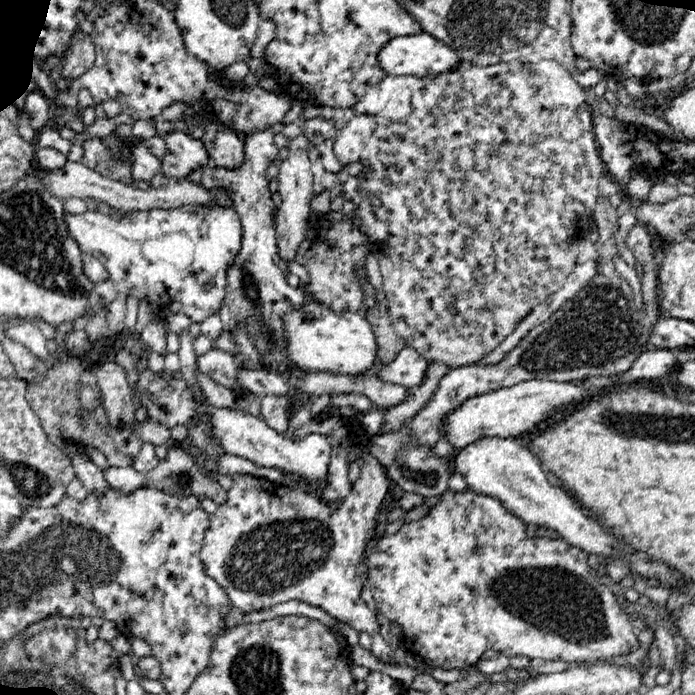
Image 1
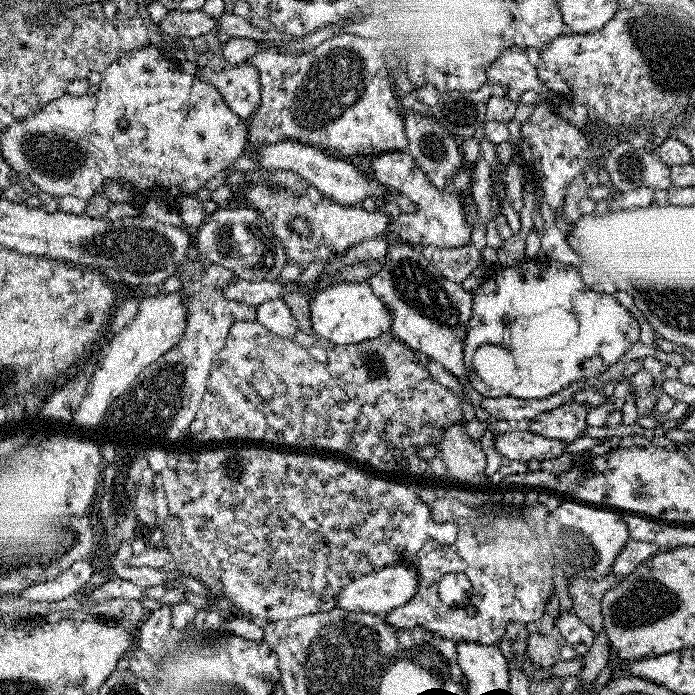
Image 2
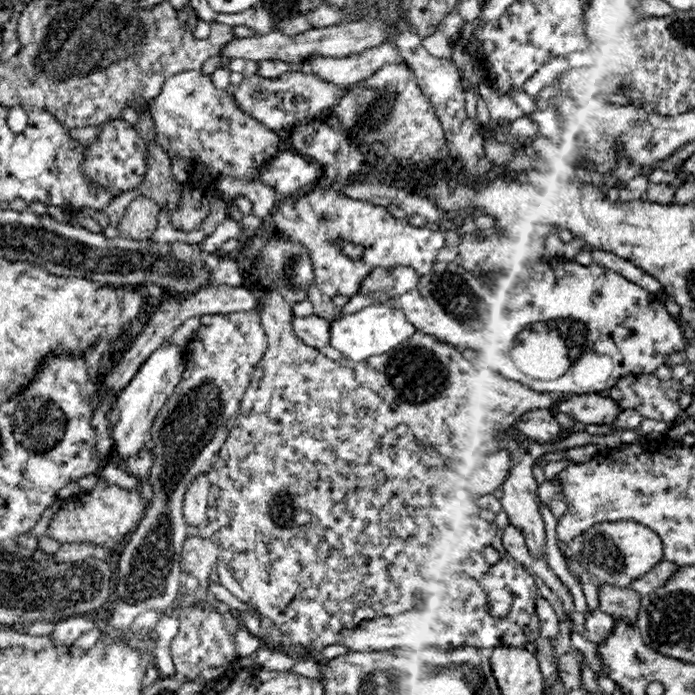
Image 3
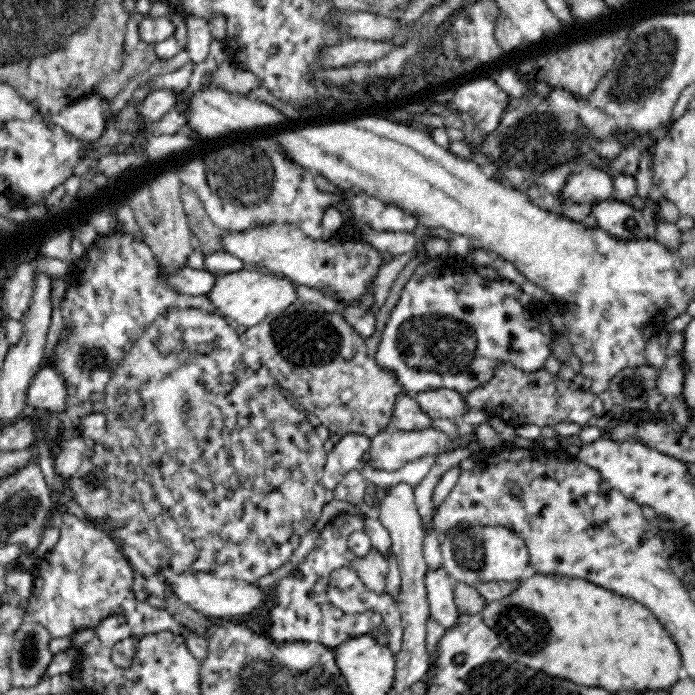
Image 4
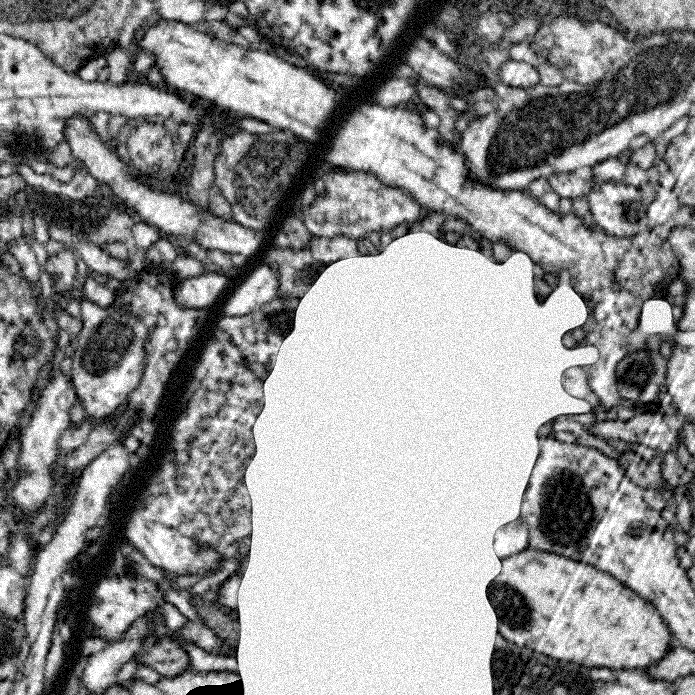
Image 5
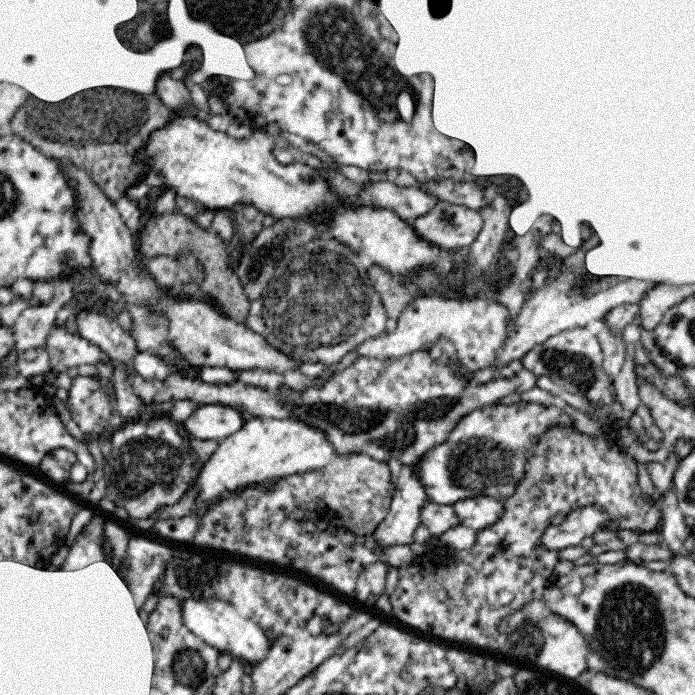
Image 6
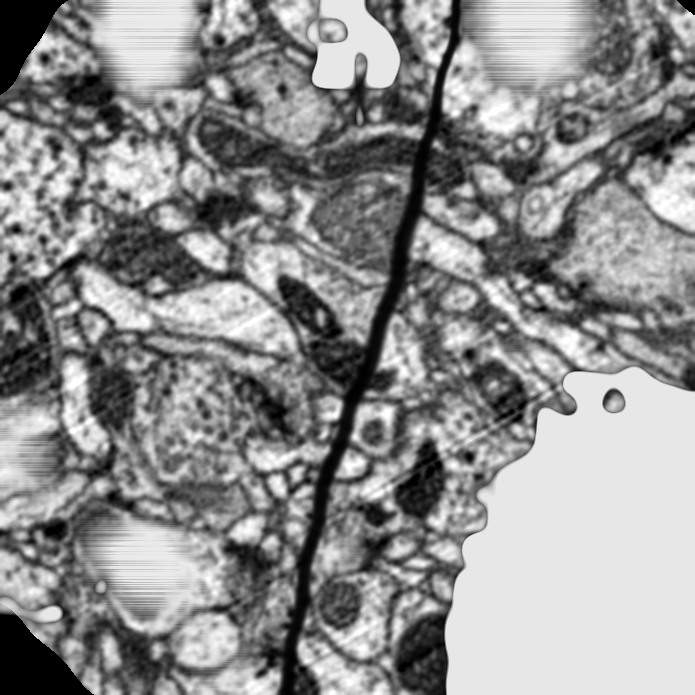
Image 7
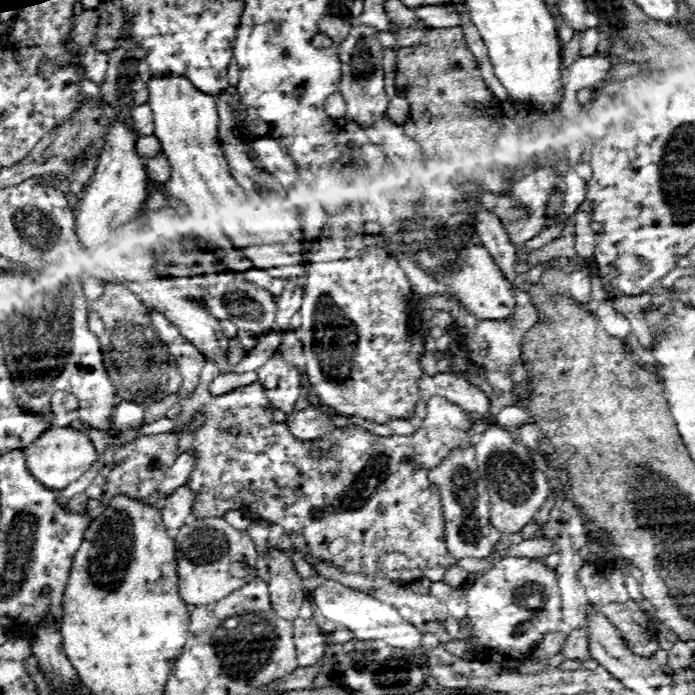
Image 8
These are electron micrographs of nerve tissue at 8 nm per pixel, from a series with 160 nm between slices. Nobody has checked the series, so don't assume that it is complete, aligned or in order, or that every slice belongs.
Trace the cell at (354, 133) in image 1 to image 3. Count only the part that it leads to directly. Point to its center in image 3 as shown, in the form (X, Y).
(491, 477)

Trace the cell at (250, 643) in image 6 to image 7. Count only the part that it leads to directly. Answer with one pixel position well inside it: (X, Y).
(90, 438)

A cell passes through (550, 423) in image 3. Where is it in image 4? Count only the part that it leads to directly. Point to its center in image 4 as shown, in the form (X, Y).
(406, 416)

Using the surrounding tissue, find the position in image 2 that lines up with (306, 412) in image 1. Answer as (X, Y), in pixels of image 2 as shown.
(366, 236)

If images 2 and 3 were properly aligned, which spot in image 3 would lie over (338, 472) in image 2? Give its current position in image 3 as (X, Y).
(379, 516)

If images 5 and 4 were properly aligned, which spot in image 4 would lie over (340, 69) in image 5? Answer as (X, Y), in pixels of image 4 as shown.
(300, 91)

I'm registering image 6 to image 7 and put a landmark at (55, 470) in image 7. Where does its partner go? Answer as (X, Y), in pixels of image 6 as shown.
(201, 661)

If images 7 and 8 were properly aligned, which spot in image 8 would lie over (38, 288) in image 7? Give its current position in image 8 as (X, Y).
(134, 101)

